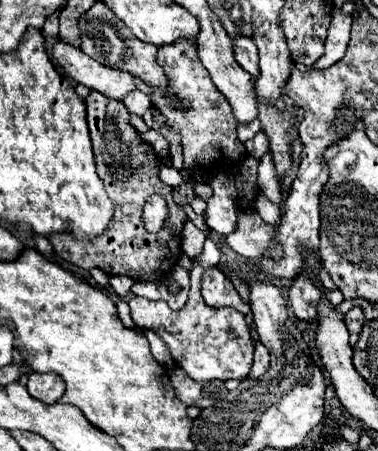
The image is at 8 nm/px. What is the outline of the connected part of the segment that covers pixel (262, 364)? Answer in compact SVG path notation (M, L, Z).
M258 342L258 344L256 344L256 352L254 352L254 364L252 364L252 370L250 370L248 378L250 378L250 380L256 380L256 378L260 378L268 368L270 368L270 354L268 354L266 346Z

